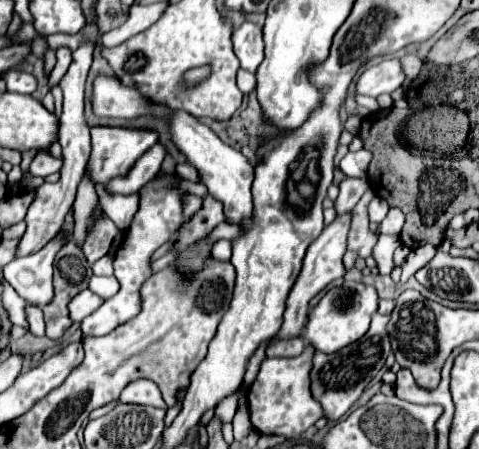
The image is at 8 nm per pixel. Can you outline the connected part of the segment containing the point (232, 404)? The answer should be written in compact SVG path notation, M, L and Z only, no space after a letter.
M241 386L234 395L223 399L215 408L215 415L218 416L223 423L232 422L236 413L238 399L240 398L241 393L243 393L243 390L244 388Z

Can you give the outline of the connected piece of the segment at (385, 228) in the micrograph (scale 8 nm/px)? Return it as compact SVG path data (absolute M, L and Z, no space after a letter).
M390 209L386 219L380 223L380 233L386 235L398 235L404 225L404 213L400 209Z

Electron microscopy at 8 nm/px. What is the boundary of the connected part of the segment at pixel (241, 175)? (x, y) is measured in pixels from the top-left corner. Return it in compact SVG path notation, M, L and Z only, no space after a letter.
M186 111L172 113L172 141L200 171L202 183L208 187L208 193L224 203L224 213L230 223L240 223L244 217L252 215L250 187L254 179L254 167L246 161L246 157L240 151L226 145L210 127L202 125L196 117L192 117Z

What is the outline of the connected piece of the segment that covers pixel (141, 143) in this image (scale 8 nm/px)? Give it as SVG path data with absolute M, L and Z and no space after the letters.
M96 125L92 127L92 155L88 161L92 179L98 183L106 183L108 179L116 175L126 175L128 169L134 165L134 161L148 151L158 141L158 131L154 129L130 129L130 127L104 127Z

